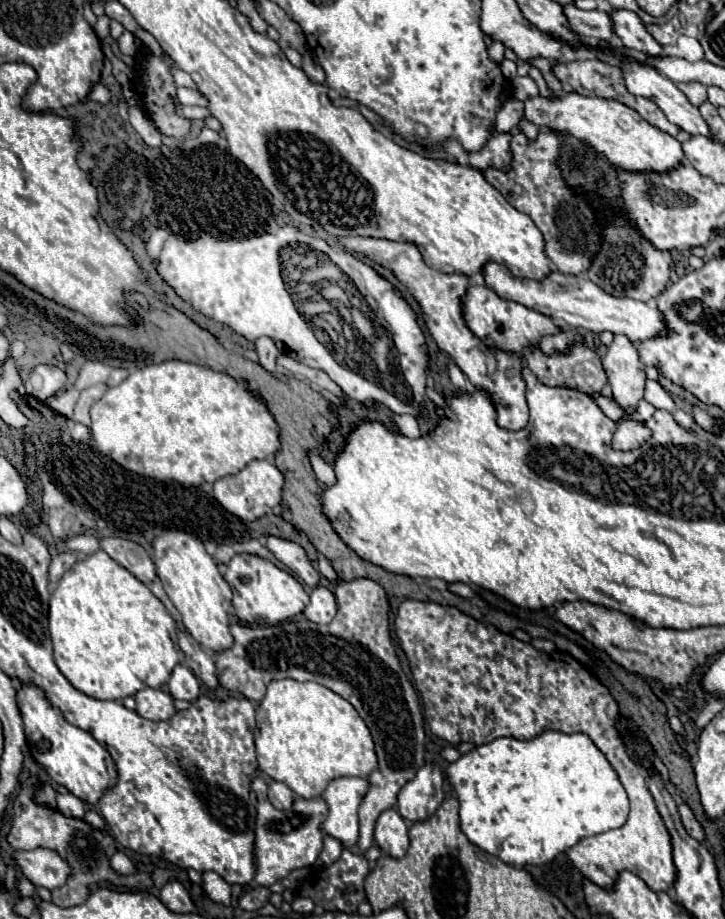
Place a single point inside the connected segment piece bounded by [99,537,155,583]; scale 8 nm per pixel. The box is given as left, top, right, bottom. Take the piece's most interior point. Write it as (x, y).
(131, 555)

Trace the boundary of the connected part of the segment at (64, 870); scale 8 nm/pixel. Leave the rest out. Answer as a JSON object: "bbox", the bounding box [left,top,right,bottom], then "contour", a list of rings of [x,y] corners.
{"bbox":[11,849,71,889],"contour":[[[31,849],[31,851],[15,851],[11,861],[21,873],[33,883],[47,889],[55,889],[65,885],[71,867],[65,859],[61,859],[51,849]]]}

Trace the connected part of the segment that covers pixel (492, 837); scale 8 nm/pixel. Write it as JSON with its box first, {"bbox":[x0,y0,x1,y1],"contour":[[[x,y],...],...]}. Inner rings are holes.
{"bbox":[445,731,629,865],"contour":[[[547,731],[531,741],[499,737],[449,763],[445,775],[459,801],[461,831],[479,849],[511,865],[549,863],[555,855],[573,847],[579,839],[621,827],[629,813],[629,799],[617,779],[617,773],[605,755],[583,733],[565,735],[559,731]]]}

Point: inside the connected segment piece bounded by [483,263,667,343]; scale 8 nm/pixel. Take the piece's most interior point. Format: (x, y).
(574, 299)

